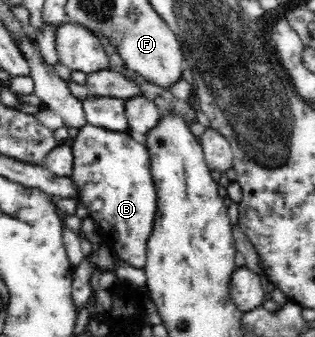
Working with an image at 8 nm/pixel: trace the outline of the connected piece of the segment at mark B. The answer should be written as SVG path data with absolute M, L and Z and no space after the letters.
M87 124L75 139L69 142L73 151L73 174L71 179L79 185L81 202L91 218L99 223L100 230L110 247L126 262L135 268L146 265L146 248L156 211L156 190L148 168L147 149L142 139L133 134L111 133Z

